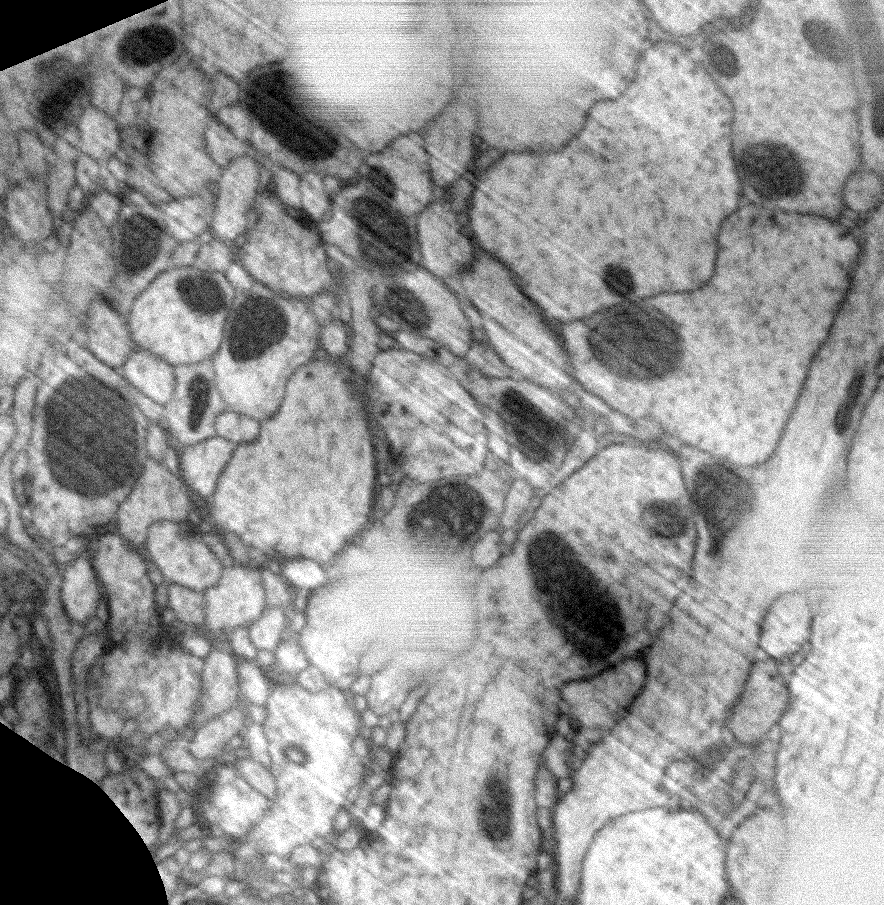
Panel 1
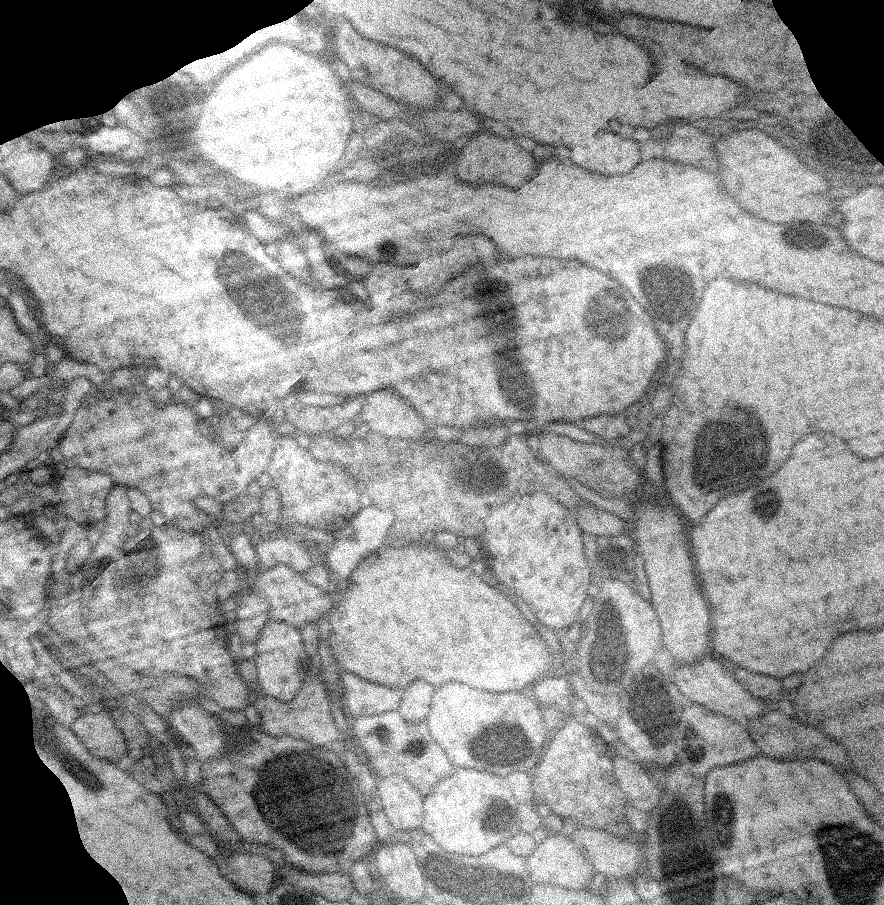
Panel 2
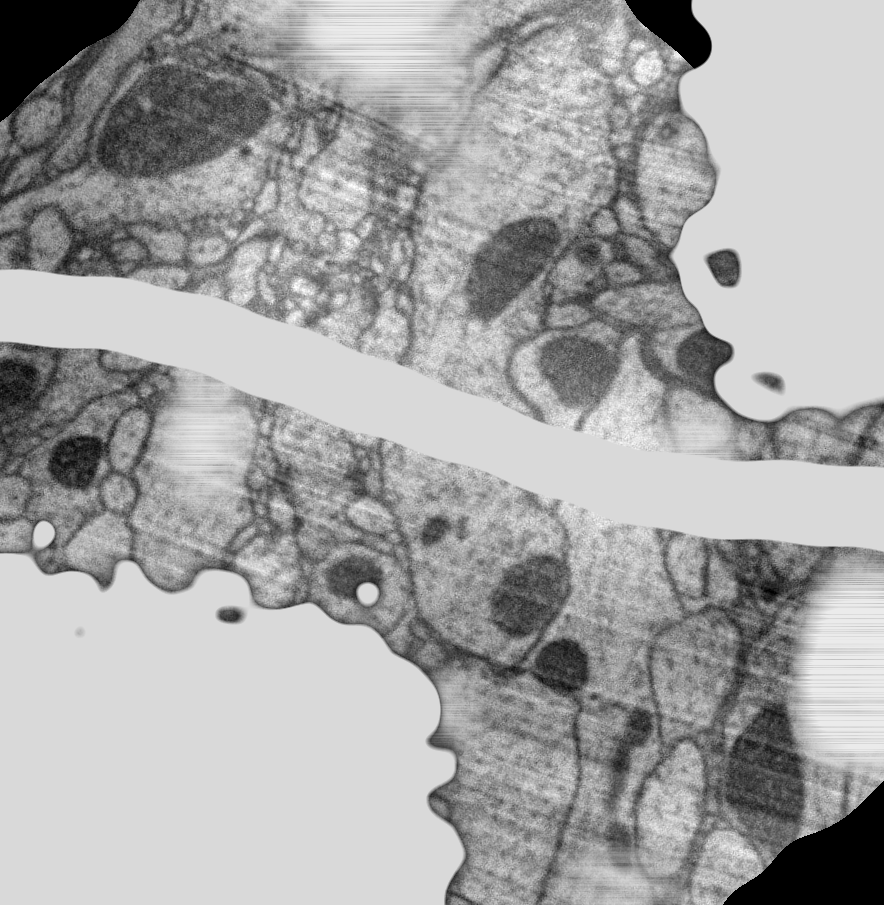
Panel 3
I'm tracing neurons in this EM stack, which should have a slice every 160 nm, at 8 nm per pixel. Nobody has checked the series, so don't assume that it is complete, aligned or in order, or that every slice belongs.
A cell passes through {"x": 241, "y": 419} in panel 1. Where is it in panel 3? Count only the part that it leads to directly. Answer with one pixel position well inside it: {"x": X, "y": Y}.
{"x": 117, "y": 492}

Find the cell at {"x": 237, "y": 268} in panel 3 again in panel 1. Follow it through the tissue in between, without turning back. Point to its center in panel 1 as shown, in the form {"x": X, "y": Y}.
{"x": 265, "y": 632}

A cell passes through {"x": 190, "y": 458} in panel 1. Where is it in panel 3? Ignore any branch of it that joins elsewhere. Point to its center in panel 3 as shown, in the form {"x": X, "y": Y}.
{"x": 125, "y": 443}

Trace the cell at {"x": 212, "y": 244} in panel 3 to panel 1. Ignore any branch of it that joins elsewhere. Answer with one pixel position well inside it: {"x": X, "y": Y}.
{"x": 189, "y": 605}

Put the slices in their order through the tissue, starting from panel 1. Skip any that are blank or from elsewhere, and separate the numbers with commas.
1, 2, 3

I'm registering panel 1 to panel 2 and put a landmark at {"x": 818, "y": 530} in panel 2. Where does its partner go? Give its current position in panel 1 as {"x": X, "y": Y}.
{"x": 624, "y": 216}

